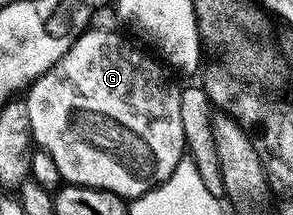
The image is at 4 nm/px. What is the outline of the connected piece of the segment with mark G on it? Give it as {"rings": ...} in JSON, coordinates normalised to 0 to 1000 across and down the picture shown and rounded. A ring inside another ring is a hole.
{"rings":[[[300,126],[270,158],[270,177],[235,219],[235,237],[184,312],[154,330],[123,377],[109,377],[85,433],[92,512],[99,516],[99,591],[106,595],[106,651],[130,688],[154,707],[195,758],[195,795],[208,795],[218,847],[232,860],[276,860],[290,879],[355,879],[375,898],[396,898],[423,926],[457,926],[505,898],[512,879],[536,874],[549,851],[590,814],[604,758],[631,721],[631,591],[618,553],[618,433],[614,400],[597,400],[570,363],[573,326],[553,298],[539,302],[502,247],[485,247],[461,209],[444,209],[406,153],[379,135],[321,135]]]}

